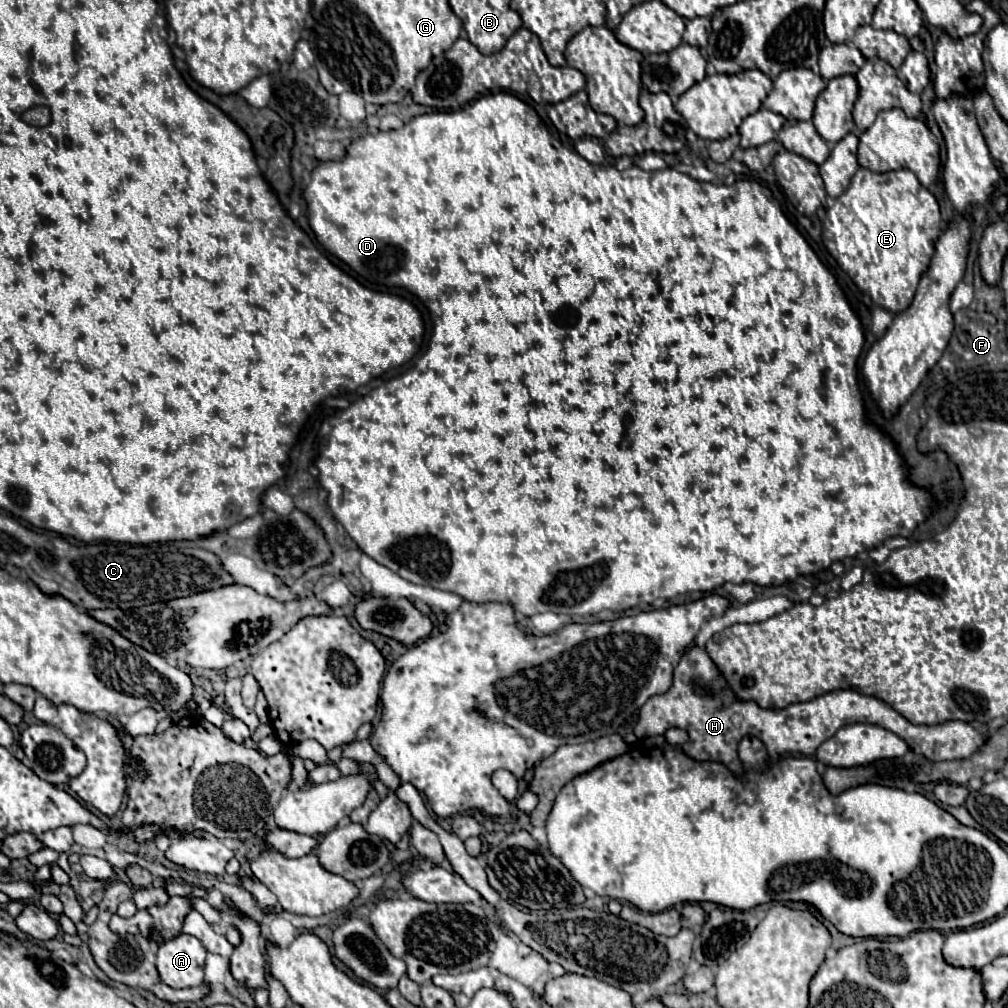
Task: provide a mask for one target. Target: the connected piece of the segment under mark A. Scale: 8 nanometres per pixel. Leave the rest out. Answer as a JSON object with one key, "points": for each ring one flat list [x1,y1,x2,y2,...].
{"points":[[180,934,164,942,156,952,156,968,170,988,192,988,204,984,206,948,194,936]]}

